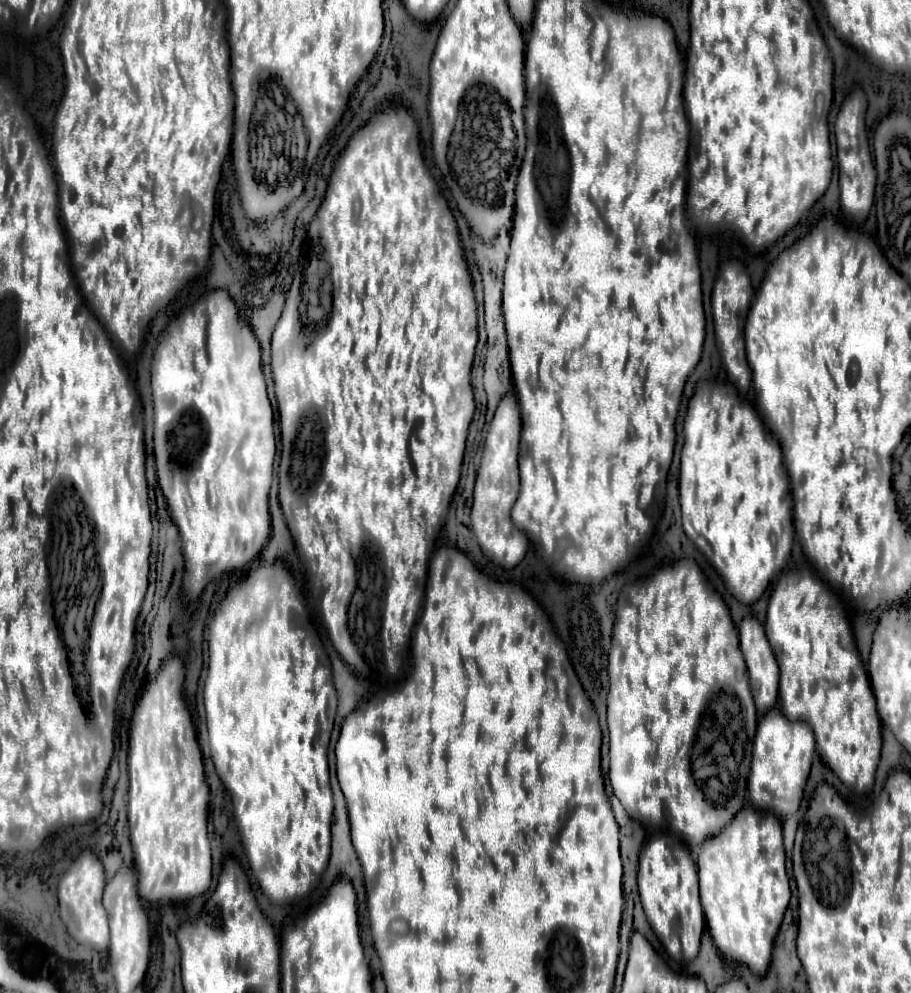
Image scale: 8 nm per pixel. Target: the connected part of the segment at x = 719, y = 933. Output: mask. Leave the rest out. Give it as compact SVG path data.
M752 807L742 809L720 835L704 843L698 873L706 927L720 957L744 963L756 977L764 977L774 937L790 901L780 819Z

